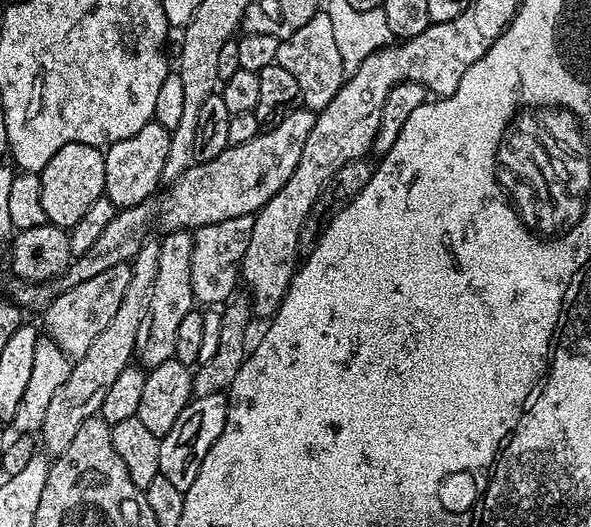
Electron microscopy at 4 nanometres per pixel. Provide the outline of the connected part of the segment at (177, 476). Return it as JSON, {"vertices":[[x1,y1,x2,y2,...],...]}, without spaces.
{"vertices":[[225,394,211,396,194,396,190,398,187,408,179,412,179,420,171,427,171,432,161,438,159,444,159,468,161,474,170,484,175,484,183,492,195,484,195,476,199,476,199,464,203,464,203,456,211,452,211,444,219,440,223,432,223,424,227,424,229,403]]}

